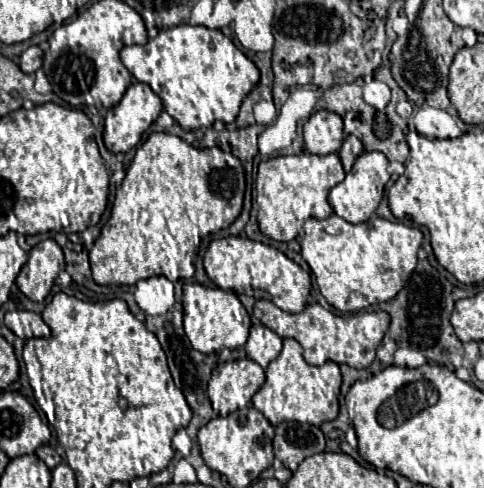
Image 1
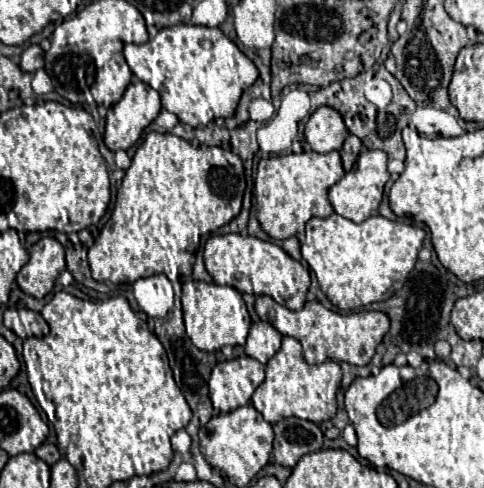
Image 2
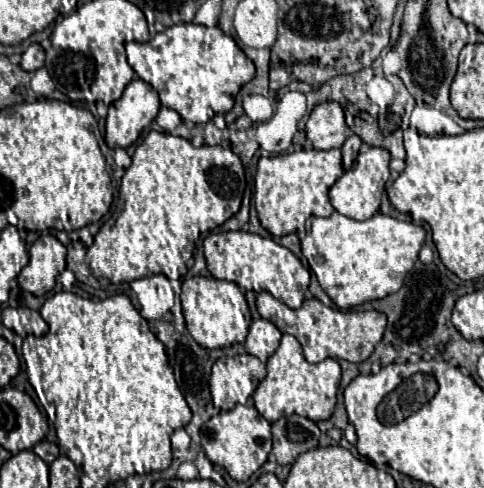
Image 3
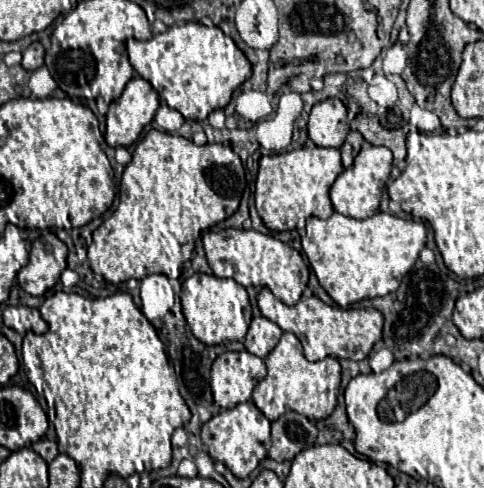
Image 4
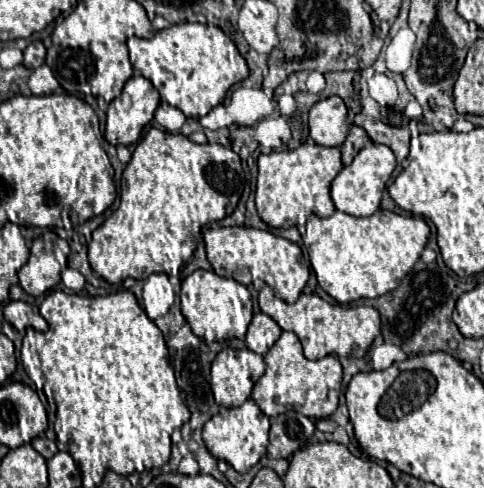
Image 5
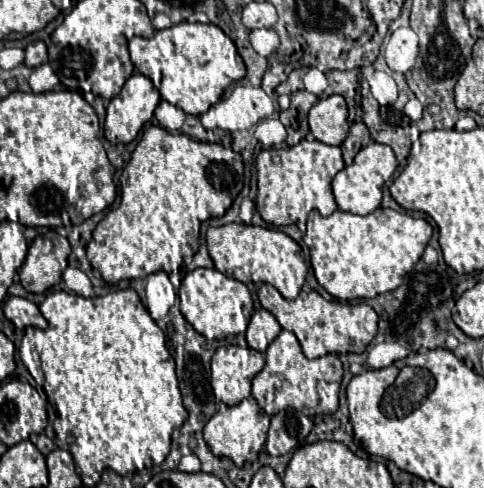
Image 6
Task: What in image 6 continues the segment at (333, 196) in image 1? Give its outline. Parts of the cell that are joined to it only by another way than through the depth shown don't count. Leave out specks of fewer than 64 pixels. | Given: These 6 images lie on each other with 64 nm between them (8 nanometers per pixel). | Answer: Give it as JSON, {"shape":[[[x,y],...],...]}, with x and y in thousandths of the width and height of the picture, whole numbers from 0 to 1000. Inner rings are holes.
{"shape":[[[764,291],[760,299],[752,299],[736,316],[731,332],[723,340],[715,340],[711,348],[702,348],[686,369],[686,389],[694,402],[698,426],[711,434],[744,439],[744,443],[773,434],[789,410],[789,381],[814,357],[818,340],[822,340],[822,332],[818,332],[818,320],[806,299],[781,295],[781,291]]]}

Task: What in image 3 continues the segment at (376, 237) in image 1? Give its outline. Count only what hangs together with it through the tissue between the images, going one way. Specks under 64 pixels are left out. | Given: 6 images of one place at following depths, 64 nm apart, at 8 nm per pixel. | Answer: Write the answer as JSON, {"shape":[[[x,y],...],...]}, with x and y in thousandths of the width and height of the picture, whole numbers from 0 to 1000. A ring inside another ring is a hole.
{"shape":[[[690,434],[678,447],[645,443],[632,451],[624,520],[649,553],[665,594],[698,631],[715,635],[723,627],[822,598],[839,561],[864,533],[876,488],[880,475],[872,463],[793,443],[785,434],[748,455]]]}

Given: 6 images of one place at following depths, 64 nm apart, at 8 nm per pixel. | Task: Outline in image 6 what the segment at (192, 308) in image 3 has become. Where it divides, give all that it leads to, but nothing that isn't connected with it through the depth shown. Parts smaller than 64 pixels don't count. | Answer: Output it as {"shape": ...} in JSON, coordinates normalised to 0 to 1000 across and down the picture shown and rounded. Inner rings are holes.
{"shape":[[[405,549],[380,566],[368,607],[372,639],[380,643],[380,652],[401,668],[405,680],[426,689],[430,697],[508,680],[512,656],[521,648],[521,607],[508,582],[500,582],[496,574],[463,566],[446,549]]]}

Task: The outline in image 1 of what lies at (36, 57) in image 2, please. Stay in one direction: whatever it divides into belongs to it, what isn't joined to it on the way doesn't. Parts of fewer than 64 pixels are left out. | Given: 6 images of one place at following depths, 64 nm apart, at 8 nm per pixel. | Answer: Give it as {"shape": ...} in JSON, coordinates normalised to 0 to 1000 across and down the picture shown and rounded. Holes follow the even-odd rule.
{"shape":[[[62,94],[41,111],[41,143],[66,152],[79,139],[87,139],[87,102],[79,94]]]}

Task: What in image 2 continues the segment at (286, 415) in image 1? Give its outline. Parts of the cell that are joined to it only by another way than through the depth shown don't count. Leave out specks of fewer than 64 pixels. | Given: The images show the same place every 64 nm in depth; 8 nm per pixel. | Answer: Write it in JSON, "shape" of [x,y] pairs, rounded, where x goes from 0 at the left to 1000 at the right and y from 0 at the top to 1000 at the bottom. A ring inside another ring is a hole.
{"shape":[[[587,689],[579,717],[550,746],[550,775],[529,795],[521,828],[558,869],[570,869],[574,861],[599,852],[661,869],[690,857],[694,848],[694,803],[702,795],[702,779],[707,758],[698,742],[674,738],[661,750],[640,750],[624,730],[620,701],[603,689]]]}

